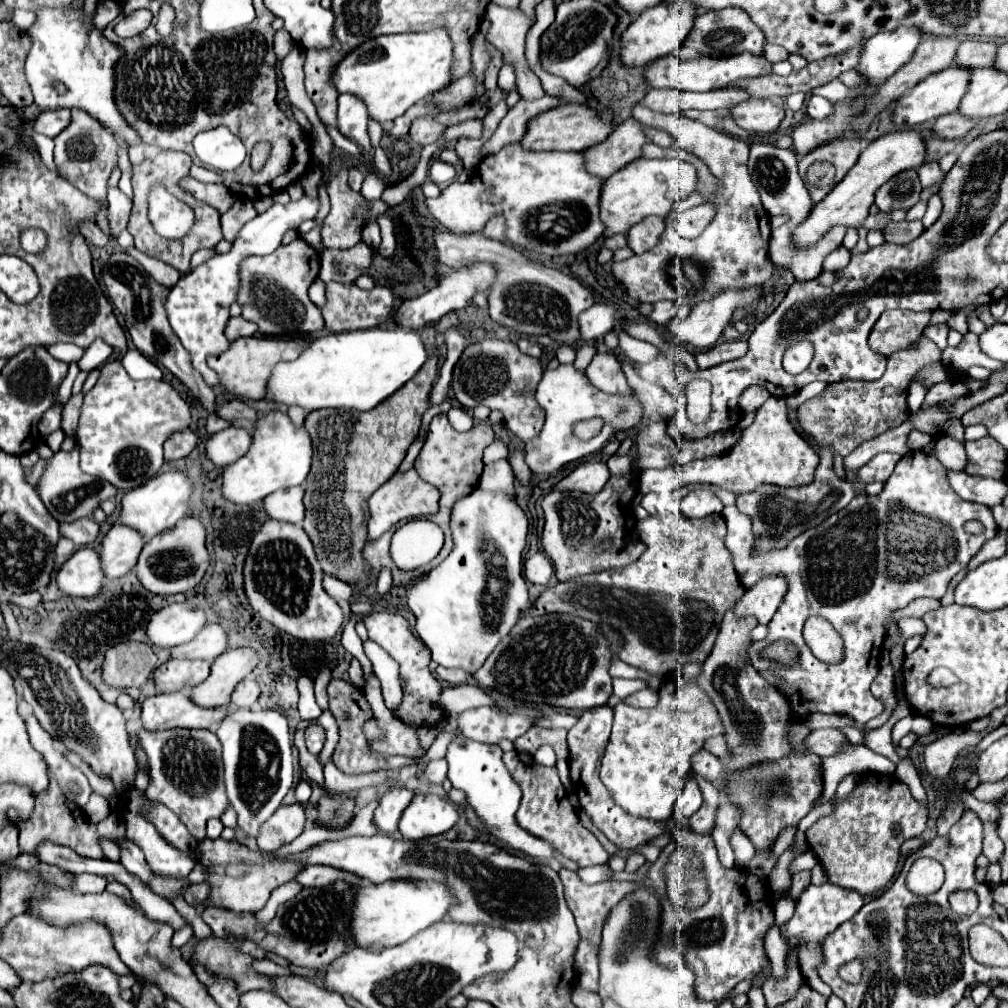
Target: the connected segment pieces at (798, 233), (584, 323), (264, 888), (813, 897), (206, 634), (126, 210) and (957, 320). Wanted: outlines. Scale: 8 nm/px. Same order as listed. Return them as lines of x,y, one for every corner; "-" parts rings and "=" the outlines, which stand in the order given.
894,131
866,145
866,149
860,153
856,165
846,173
846,177
840,183
836,183
836,187
820,203
812,207
810,215
798,227
792,229
792,241
796,243
796,247
808,249
816,245
836,225
862,229
868,217
868,209
874,203
874,193
900,171
920,167
924,163
924,157
926,157
926,149
922,137
920,133
914,131
=
596,303
580,315
578,325
580,325
580,337
582,339
596,339
604,333
608,333
616,323
616,307
=
276,859
272,863
228,863
226,865
218,865
218,867
208,867
208,881
212,885
212,891
210,891
210,899
204,903
206,907
224,907
224,909
232,909
232,911
238,911
238,913
256,913
260,911
270,893
292,881
294,875
298,875
306,865
304,863
298,863
298,861
284,861
284,859
=
832,883
810,885
810,887
802,893
802,897
800,897
798,907
796,907
796,911
794,911
794,917
792,917
786,925
780,927
780,931
788,933
790,937
798,937
798,943
802,943
802,947
798,947
798,949
800,949
800,953
798,953
800,973
802,973
804,981
806,981
812,989
816,989
818,993
822,993
824,997
830,997
832,991
830,991
830,987
828,987
826,983
822,983
820,977
816,975
814,967
816,967
816,963
818,963
818,953
812,955
812,951
814,951
814,947
818,947
820,939
824,939
828,933
832,933
840,923
852,919
852,915
854,915
856,911
860,911
862,905
864,905
862,895
856,893
856,891
852,891
852,889
844,889
844,887
838,887
838,885
832,885
=
212,623
204,627
188,645
172,647
170,657
172,659
204,659
214,661
220,653
228,649
228,635
222,629
222,625
=
108,187
108,219
110,219
110,231
114,237
118,237
126,225
128,225
130,211
132,211
132,199
126,197
118,187
=
962,311
952,313
949,318
947,325
951,329
956,329
958,332
965,334
968,332
968,321
967,317

